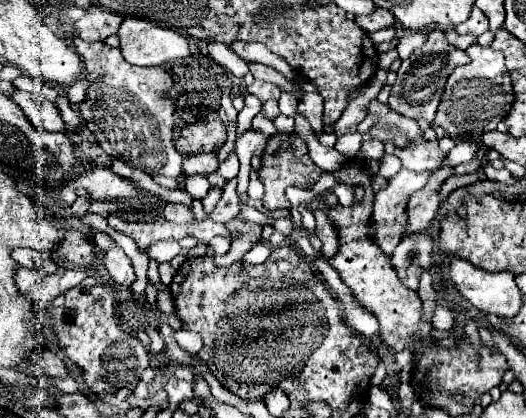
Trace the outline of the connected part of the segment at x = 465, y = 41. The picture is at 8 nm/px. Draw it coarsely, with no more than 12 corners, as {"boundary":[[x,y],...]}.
{"boundary":[[447,30],[447,38],[457,48],[469,48],[477,42],[475,36],[459,36],[455,30]]}

